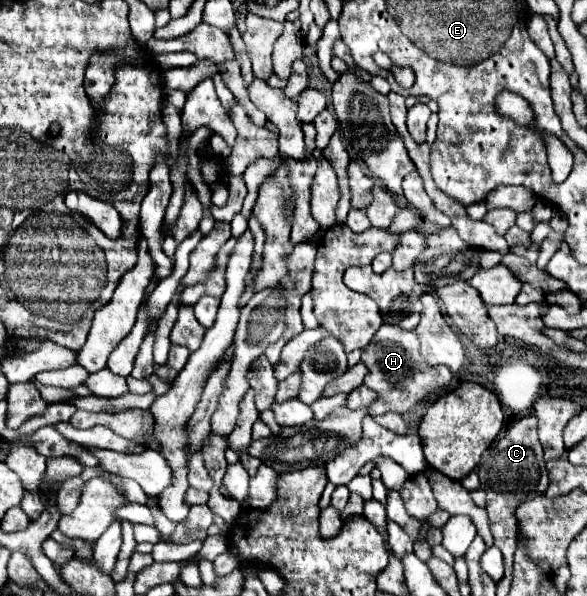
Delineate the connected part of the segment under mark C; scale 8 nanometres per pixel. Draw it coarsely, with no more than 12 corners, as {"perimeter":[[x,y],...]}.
{"perimeter":[[537,417],[513,423],[479,461],[489,527],[505,559],[515,509],[547,491]]}

